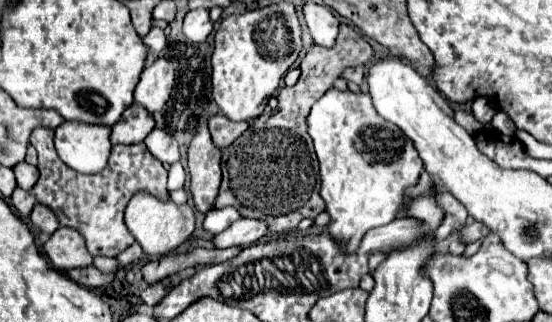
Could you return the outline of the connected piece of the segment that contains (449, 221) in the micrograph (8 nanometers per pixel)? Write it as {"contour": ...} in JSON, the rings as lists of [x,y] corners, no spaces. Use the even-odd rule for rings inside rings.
{"contour":[[[440,192],[440,194],[436,196],[436,204],[444,210],[444,220],[442,220],[442,224],[434,230],[434,236],[432,236],[434,242],[438,244],[438,242],[446,240],[452,232],[456,232],[460,226],[464,226],[468,214],[466,214],[464,206],[462,206],[452,194],[448,194],[448,192]]]}

